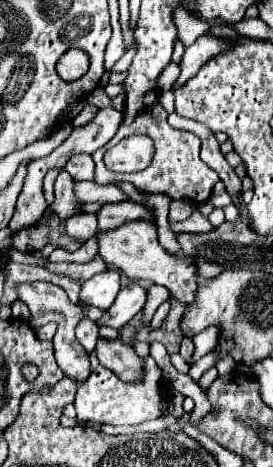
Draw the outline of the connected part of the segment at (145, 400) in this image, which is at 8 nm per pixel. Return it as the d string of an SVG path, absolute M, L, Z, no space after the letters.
M148 355L144 361L144 373L140 379L126 383L114 371L98 365L90 377L78 383L76 391L76 417L80 423L96 423L96 425L140 425L144 421L158 419L164 407L164 379L162 369Z

